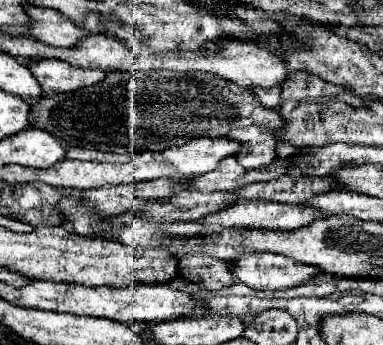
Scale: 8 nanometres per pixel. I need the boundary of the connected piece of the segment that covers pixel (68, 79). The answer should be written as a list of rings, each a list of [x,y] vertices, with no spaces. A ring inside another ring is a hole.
[[[40,60],[30,66],[30,72],[38,78],[42,90],[56,90],[56,92],[72,92],[78,88],[92,86],[106,78],[108,70],[102,68],[80,68],[70,66],[62,60]]]

